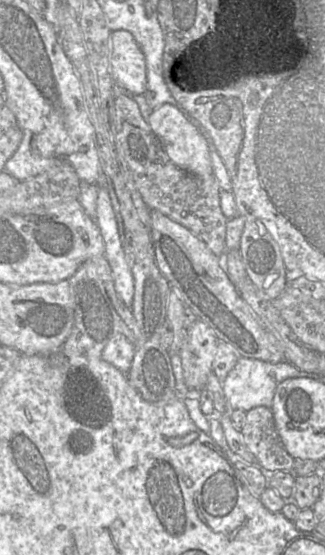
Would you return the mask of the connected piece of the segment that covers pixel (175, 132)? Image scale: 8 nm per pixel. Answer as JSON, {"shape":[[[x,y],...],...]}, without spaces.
{"shape":[[[163,104],[152,110],[147,122],[176,166],[195,175],[212,175],[212,163],[206,139],[189,123],[179,109],[171,104]]]}

